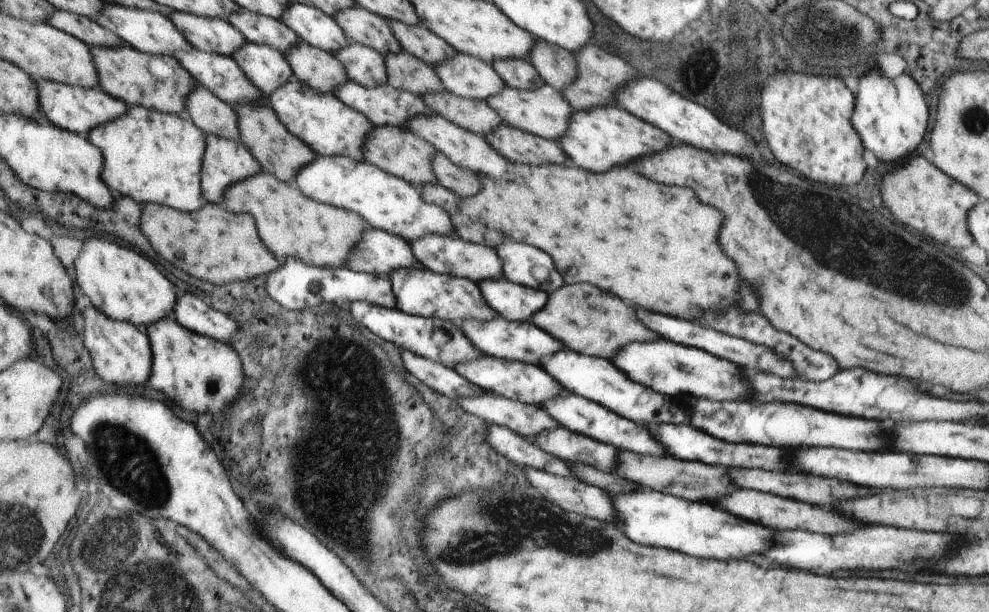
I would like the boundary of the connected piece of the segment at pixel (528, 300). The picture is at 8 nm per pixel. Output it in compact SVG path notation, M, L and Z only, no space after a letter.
M506 278L477 284L488 306L510 322L530 322L532 316L548 304L550 296L547 291L522 286Z

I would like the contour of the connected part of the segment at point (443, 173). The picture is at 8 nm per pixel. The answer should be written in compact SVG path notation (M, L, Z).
M435 152L432 156L432 162L435 163L437 184L447 187L461 199L476 196L482 190L482 182L478 178L478 173L455 166L442 152Z

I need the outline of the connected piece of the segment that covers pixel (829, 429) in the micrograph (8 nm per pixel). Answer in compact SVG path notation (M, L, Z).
M695 398L691 405L690 425L729 443L752 443L786 448L786 450L794 450L800 446L880 450L886 446L886 440L882 438L882 428L878 422L864 420L864 418L846 418L840 414L828 414L796 403L757 403L749 400L720 402L708 400L708 398Z

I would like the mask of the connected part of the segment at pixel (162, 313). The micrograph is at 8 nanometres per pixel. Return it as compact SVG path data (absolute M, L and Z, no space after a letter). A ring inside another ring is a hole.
M106 238L88 239L76 264L77 282L96 308L103 310L104 314L148 330L152 324L174 316L180 296L172 280L152 259L132 249Z

